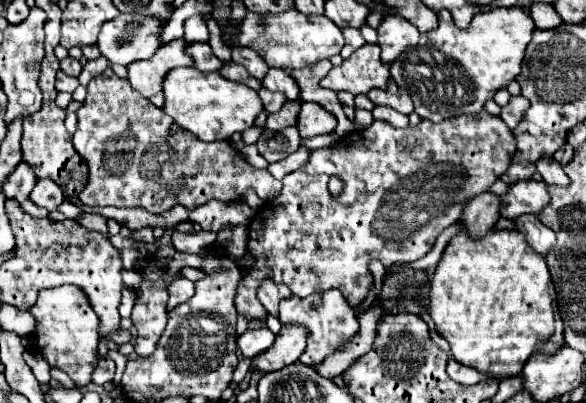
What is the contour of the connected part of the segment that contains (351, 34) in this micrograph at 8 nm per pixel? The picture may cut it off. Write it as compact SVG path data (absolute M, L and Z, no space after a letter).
M344 27L344 29L342 29L342 33L344 33L344 39L346 39L346 45L342 47L340 55L346 59L346 57L348 57L348 55L352 55L358 47L362 47L366 41L362 39L360 31L358 31L358 29L354 29L354 27Z

